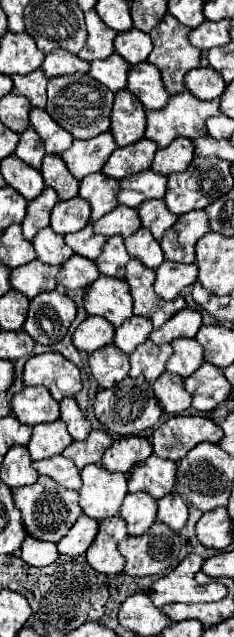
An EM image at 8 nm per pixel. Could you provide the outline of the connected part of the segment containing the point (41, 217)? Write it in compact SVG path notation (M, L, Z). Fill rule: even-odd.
M49 187L35 201L29 203L27 217L21 223L25 239L31 241L39 229L49 225L49 215L51 215L51 209L55 207L55 203L57 203L57 193L53 193L53 189L49 189Z

